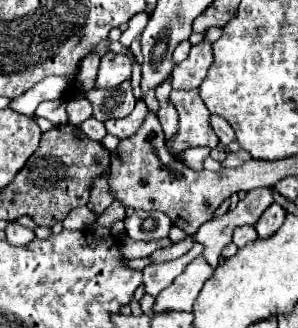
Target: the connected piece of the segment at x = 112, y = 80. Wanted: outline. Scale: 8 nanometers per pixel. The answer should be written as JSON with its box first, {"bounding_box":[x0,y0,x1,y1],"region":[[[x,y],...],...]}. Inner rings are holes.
{"bounding_box":[96,53,132,88],"region":[[[106,53],[98,68],[98,81],[96,88],[116,87],[132,77],[132,57],[130,55],[116,55]]]}

